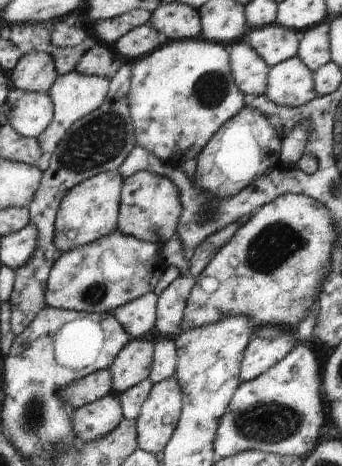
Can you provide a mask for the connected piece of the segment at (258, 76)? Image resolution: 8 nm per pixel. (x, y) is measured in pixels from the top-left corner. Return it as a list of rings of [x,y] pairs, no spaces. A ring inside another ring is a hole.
[[[245,40],[231,42],[230,67],[232,77],[243,94],[262,95],[270,66],[247,44]]]

